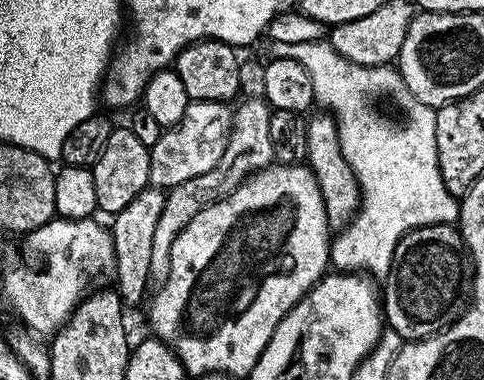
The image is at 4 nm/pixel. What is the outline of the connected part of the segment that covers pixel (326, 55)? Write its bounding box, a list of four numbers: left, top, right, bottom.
[269,42,459,280]

